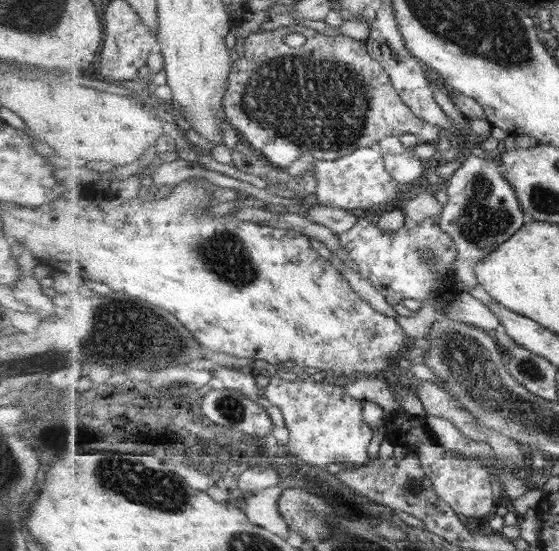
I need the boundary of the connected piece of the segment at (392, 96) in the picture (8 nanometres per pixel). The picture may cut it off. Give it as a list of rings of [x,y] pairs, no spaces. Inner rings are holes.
[[[301,24],[272,31],[257,30],[241,41],[229,76],[224,111],[239,136],[248,140],[272,164],[291,170],[298,167],[298,160],[305,152],[318,160],[334,160],[360,148],[376,147],[387,136],[399,138],[404,134],[414,134],[422,143],[430,144],[435,144],[443,136],[440,128],[422,120],[402,100],[381,62],[370,56],[367,42],[342,34],[326,36]],[[294,32],[306,38],[299,48],[291,48],[284,42],[284,38]]]

